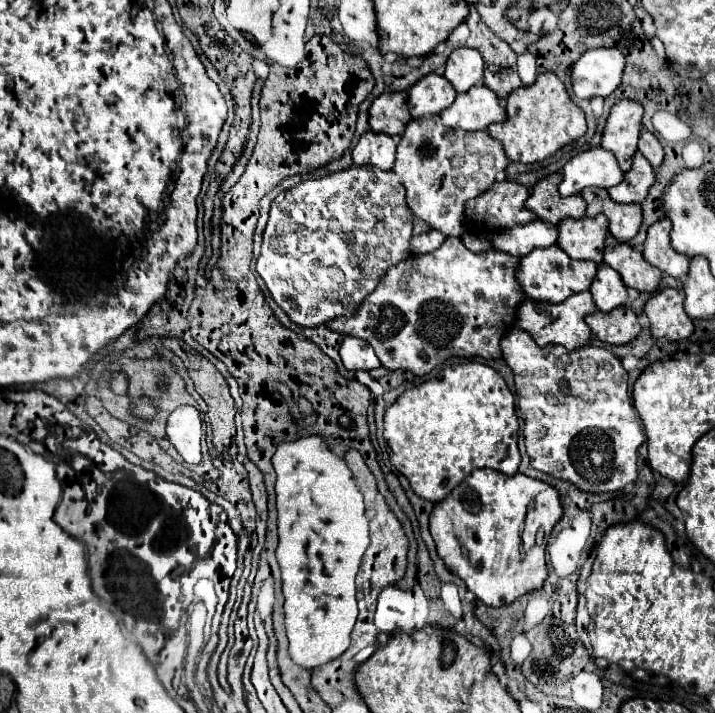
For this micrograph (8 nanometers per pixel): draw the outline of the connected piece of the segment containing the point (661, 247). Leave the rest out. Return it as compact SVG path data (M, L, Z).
M669 218L657 220L647 232L643 256L649 264L657 266L661 272L683 280L689 272L689 256L679 254L677 250L671 248L669 232L671 232L671 220Z

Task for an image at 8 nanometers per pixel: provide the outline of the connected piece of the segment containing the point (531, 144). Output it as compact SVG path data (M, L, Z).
M543 72L533 86L517 88L507 98L507 122L491 124L489 134L503 142L509 160L533 164L553 156L565 144L581 138L587 130L585 114L569 98L563 82L553 72Z

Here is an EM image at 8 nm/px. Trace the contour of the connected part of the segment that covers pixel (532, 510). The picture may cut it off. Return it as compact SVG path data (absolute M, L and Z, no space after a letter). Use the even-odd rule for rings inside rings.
M479 468L433 506L429 528L445 566L459 576L485 606L497 608L543 586L547 580L547 534L551 534L561 516L563 506L559 492L547 482L525 474L507 476L491 468ZM465 494L479 500L481 508L477 514L463 508Z

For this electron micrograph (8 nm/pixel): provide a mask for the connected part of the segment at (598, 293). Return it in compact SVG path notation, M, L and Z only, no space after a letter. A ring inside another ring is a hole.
M599 264L597 276L591 284L591 294L601 312L611 312L625 302L627 286L623 284L619 272L615 272L607 264Z

